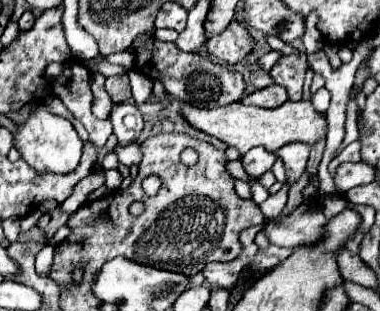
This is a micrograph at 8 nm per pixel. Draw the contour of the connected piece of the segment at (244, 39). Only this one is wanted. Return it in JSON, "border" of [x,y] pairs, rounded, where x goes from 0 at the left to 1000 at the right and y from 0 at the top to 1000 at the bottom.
{"border":[[[611,64],[600,90],[553,122],[553,174],[589,206],[626,206],[658,167],[674,161],[674,129],[658,116],[647,84],[626,64]]]}

